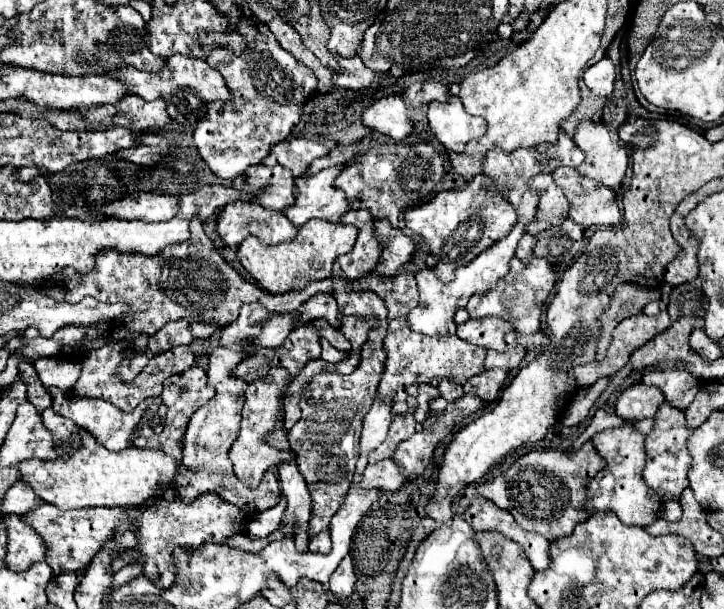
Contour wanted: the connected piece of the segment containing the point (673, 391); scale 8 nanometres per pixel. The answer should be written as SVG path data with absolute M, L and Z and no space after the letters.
M684 369L651 370L645 372L641 380L657 386L665 394L667 402L679 410L685 410L699 390L699 380Z

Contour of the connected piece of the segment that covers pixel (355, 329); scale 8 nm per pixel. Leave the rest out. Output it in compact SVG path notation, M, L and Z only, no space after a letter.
M339 314L337 316L339 322L341 322L341 332L343 336L351 342L353 346L353 352L359 352L361 350L361 344L365 342L369 330L371 330L371 322L369 320L363 320L363 318L353 318L353 316L343 316Z

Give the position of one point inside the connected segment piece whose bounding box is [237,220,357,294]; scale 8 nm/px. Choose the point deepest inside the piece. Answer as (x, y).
(291, 265)

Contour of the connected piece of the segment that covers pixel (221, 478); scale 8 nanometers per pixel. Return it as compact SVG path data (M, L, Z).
M219 346L209 356L207 376L209 376L209 384L217 390L217 394L209 402L209 406L197 410L189 422L189 428L185 434L185 446L183 446L183 464L175 478L175 498L181 500L183 504L189 504L197 496L201 496L205 492L213 492L213 494L221 496L225 502L235 504L245 514L257 514L257 512L273 508L281 498L281 490L279 490L279 482L273 472L267 472L263 476L261 484L255 490L249 490L243 482L237 480L237 476L233 474L231 462L227 458L231 440L235 440L239 434L243 396L247 390L245 380L231 376L231 370L245 358L245 352L239 352L241 348L245 348L245 346L237 346L233 352L233 350L223 350Z

